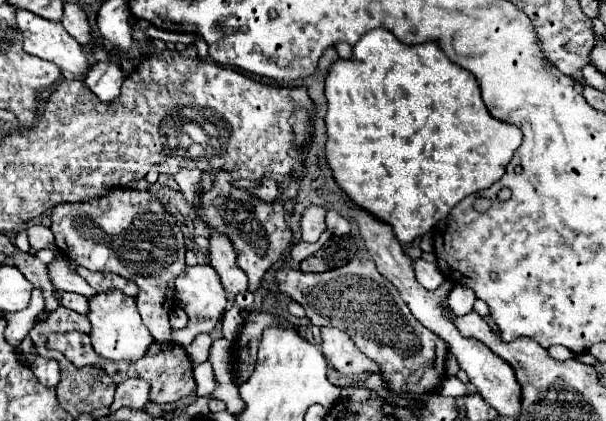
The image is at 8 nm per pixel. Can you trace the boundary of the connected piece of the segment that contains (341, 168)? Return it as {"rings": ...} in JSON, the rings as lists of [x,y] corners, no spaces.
{"rings":[[[385,28],[367,32],[353,46],[351,60],[337,60],[329,68],[325,98],[329,102],[325,152],[333,178],[357,206],[387,220],[401,246],[411,246],[417,236],[431,232],[465,196],[499,180],[521,144],[519,128],[489,114],[475,76],[453,64],[437,42],[409,46]]]}

